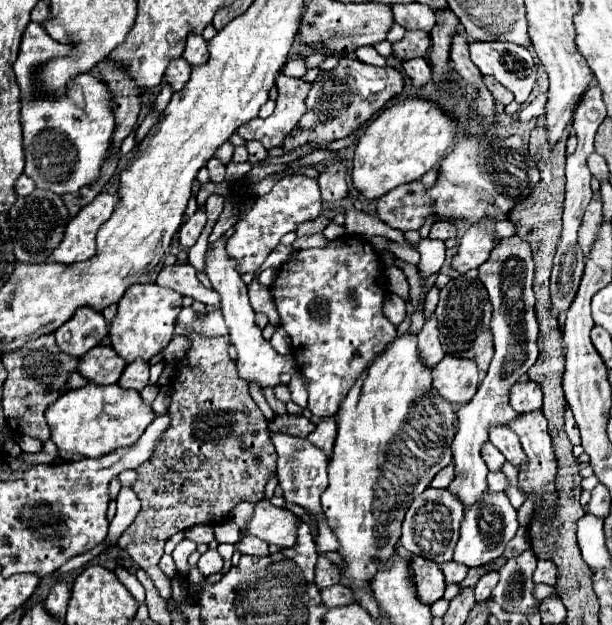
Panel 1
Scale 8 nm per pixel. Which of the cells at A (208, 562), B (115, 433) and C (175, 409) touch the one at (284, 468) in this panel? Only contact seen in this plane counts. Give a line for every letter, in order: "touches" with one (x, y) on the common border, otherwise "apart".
A: apart
B: apart
C: touches (274, 450)

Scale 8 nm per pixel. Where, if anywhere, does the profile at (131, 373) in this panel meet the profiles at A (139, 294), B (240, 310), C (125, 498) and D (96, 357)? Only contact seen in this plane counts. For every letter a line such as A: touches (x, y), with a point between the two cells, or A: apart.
A: touches (136, 359)
B: apart
C: apart
D: touches (121, 372)

